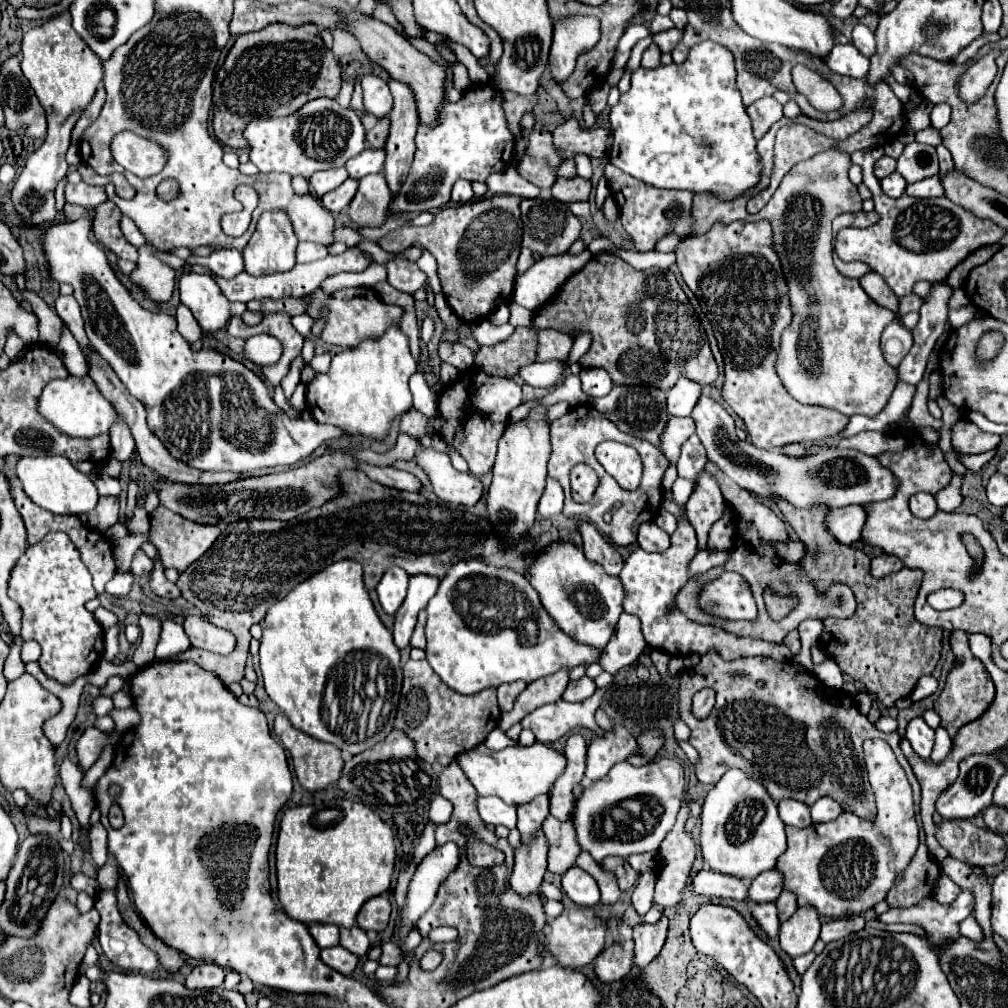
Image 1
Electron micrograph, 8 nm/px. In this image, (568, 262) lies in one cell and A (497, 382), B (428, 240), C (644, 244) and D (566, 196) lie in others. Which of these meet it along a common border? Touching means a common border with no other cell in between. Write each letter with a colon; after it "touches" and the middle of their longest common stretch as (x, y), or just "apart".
A: apart
B: touches (513, 287)
C: apart
D: apart

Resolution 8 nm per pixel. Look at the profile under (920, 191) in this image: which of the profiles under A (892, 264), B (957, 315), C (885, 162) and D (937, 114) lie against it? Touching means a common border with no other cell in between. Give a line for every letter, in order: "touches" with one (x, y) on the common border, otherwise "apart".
A: touches (923, 197)
B: apart
C: apart
D: apart

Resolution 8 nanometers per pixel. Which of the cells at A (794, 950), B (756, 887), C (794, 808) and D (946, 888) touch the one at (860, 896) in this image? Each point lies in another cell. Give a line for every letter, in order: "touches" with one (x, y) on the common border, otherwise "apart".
A: touches (812, 907)
B: touches (783, 875)
C: touches (799, 827)
D: apart

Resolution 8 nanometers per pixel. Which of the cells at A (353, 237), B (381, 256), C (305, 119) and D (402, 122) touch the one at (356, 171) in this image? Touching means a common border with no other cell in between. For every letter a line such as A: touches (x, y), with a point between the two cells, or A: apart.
A: apart
B: apart
C: touches (355, 155)
D: touches (384, 159)

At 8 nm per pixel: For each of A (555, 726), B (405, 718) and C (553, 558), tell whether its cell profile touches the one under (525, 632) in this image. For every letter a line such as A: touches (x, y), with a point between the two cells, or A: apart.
A: apart
B: touches (451, 687)
C: touches (554, 620)

